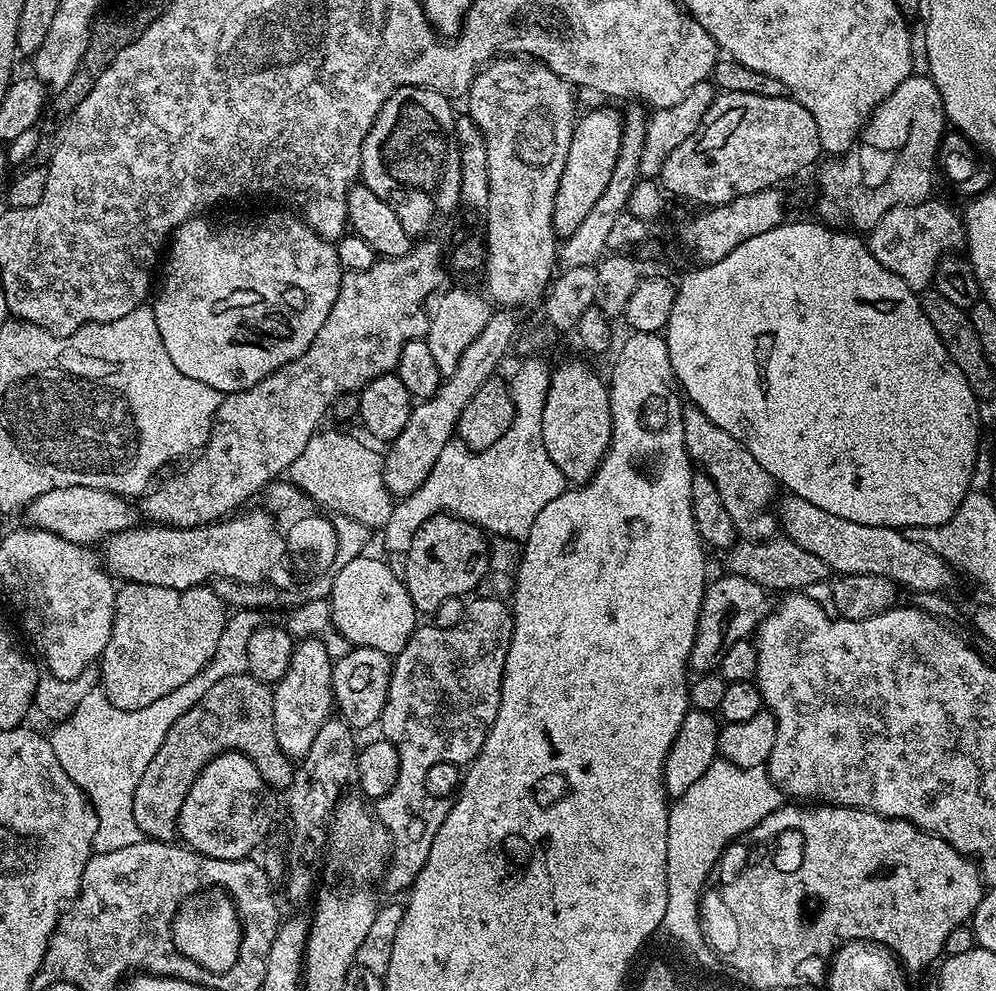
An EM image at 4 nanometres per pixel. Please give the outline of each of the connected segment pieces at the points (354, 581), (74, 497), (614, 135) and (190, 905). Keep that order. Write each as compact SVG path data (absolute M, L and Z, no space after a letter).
M363 554L354 558L353 561L346 562L345 565L337 567L335 572L336 577L331 577L330 580L330 620L335 631L344 635L357 648L382 650L382 654L395 658L402 650L402 646L406 646L406 642L410 642L412 633L418 627L418 621L416 621L418 613L410 594L406 590L404 581L394 576L387 562L383 559L375 560L370 554Z
M62 486L34 498L27 504L27 523L33 528L58 534L66 538L66 542L94 546L122 530L137 527L137 509L133 505L132 509L124 500L127 499L121 493L107 492L94 486Z
M596 108L579 117L572 129L570 146L566 154L566 170L558 182L558 194L554 196L554 230L557 237L567 238L582 226L582 221L594 202L598 202L602 190L610 183L610 174L618 162L618 150L622 150L623 115L612 108Z
M208 892L187 898L176 910L172 920L175 948L184 957L197 962L212 973L225 973L237 961L241 948L243 921L237 905L222 892Z

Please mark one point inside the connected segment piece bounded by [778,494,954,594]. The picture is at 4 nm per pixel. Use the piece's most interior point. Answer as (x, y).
(848, 548)

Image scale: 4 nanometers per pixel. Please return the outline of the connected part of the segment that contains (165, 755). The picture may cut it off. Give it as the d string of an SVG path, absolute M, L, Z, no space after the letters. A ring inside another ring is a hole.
M247 672L215 682L190 710L182 714L166 734L162 746L146 766L134 790L134 820L149 840L175 841L178 814L190 786L215 756L224 752L241 752L258 766L262 778L273 790L287 789L292 782L293 757L280 747L274 730L273 689Z

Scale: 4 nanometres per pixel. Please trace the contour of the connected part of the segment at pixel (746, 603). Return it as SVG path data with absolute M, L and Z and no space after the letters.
M723 575L717 580L715 577L704 589L694 650L688 659L689 669L696 674L715 673L732 641L749 639L770 611L766 589L745 576Z

